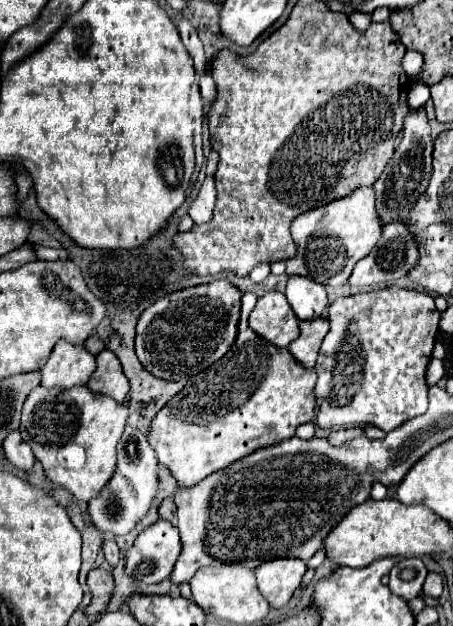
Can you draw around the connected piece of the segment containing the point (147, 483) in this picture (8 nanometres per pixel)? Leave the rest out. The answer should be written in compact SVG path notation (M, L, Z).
M126 426L118 442L118 462L116 462L114 476L104 486L104 492L100 492L100 496L88 502L90 520L94 528L100 534L104 534L104 538L128 534L130 530L134 530L136 524L142 522L142 518L148 514L152 500L158 492L158 468L160 468L158 458L152 446L148 444L146 436L140 430Z

